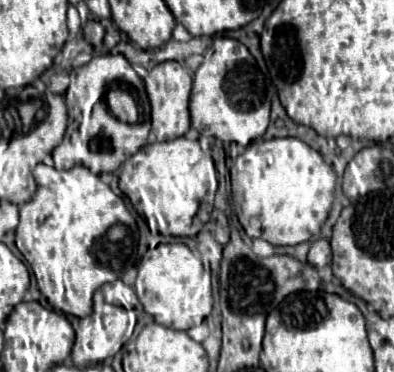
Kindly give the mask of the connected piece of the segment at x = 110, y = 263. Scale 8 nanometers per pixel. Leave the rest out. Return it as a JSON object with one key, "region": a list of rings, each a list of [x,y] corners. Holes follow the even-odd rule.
{"region":[[[39,164],[33,170],[33,176],[37,192],[21,206],[16,247],[35,272],[37,286],[47,302],[51,302],[53,310],[85,318],[93,310],[93,292],[105,282],[117,280],[127,266],[135,264],[135,218],[127,210],[123,198],[83,166],[61,172]],[[115,224],[127,226],[127,236],[119,244],[111,242],[107,236],[109,228]]]}

